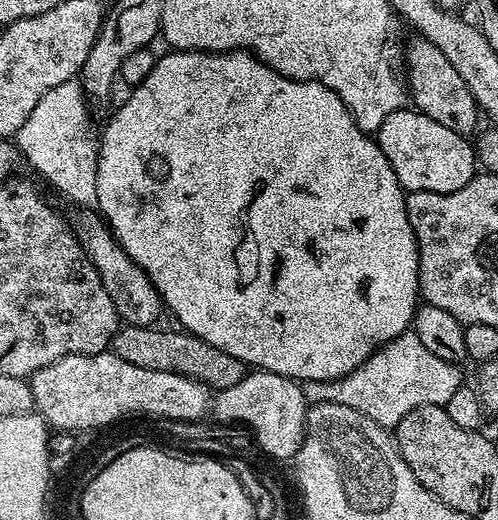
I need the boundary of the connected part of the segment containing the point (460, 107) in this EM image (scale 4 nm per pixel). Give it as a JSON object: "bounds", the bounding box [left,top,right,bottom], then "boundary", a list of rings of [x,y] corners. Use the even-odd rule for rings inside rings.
{"bounds":[405,38,480,137],"boundary":[[[415,38],[408,48],[406,45],[405,68],[405,83],[410,99],[413,104],[415,100],[414,107],[418,111],[433,118],[433,122],[441,122],[441,126],[449,126],[449,130],[453,130],[458,136],[470,137],[480,127],[479,103],[473,98],[469,86],[465,86],[465,78],[461,78],[461,74],[453,70],[453,62],[449,62],[449,58],[445,58],[445,54],[441,54],[441,50],[433,46],[433,42]]]}

